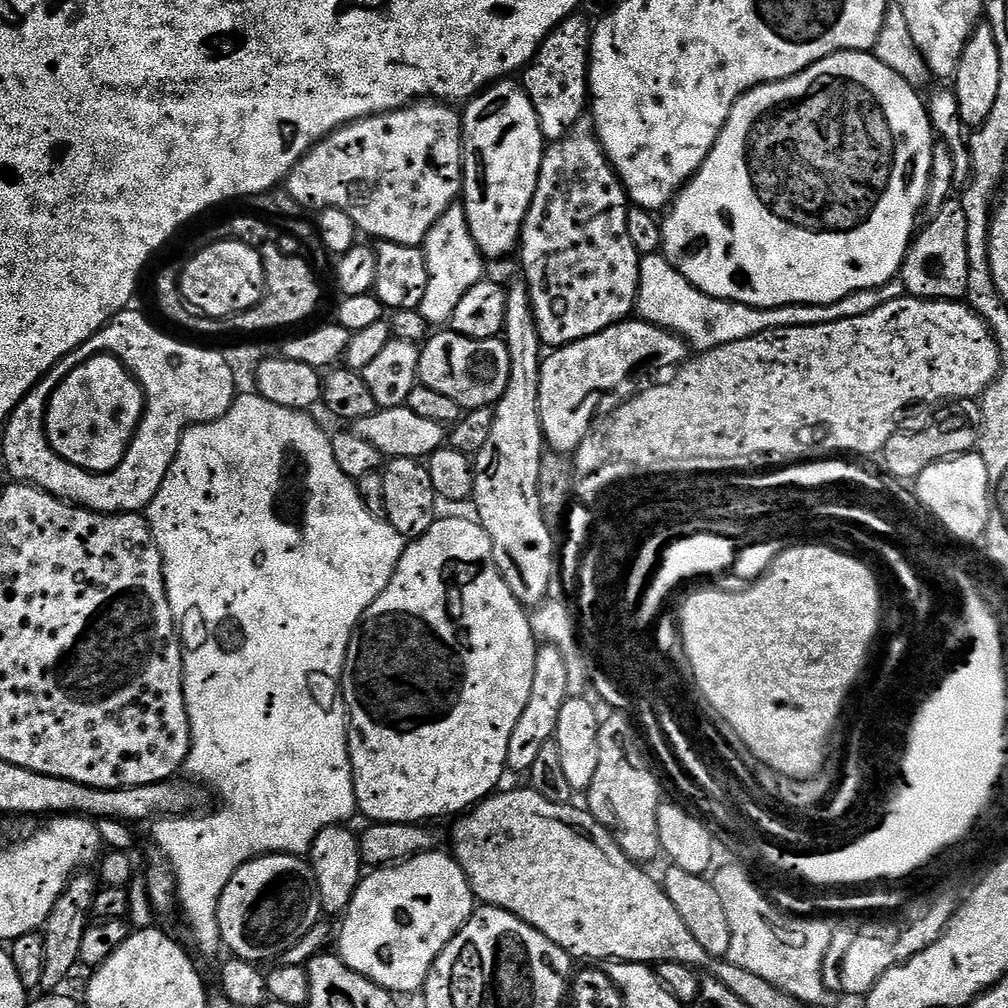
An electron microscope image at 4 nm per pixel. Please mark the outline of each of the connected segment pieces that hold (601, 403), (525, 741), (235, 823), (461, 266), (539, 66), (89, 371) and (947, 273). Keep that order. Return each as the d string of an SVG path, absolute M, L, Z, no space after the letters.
M639 318L621 320L619 324L590 338L582 338L573 344L549 351L540 361L540 421L547 447L561 454L575 453L580 443L593 435L592 423L595 422L596 411L600 407L609 410L619 408L633 395L637 387L636 380L650 375L651 372L660 372L663 368L679 369L689 356L690 348L683 338Z
M553 644L537 647L534 658L534 683L530 685L530 702L526 702L526 710L522 710L522 718L514 726L514 734L510 734L510 746L506 746L507 771L527 774L534 766L542 746L550 742L556 735L558 713L569 700L568 686L570 677L566 674L566 658L562 658L562 650Z
M252 390L245 396L244 393L237 395L226 414L208 424L194 424L187 428L158 494L154 494L146 509L146 519L164 563L164 585L170 610L176 619L180 643L186 646L184 697L190 718L192 745L183 771L209 784L224 799L224 805L209 816L185 814L155 821L155 847L163 852L174 870L179 911L184 911L192 927L192 936L204 956L216 956L222 952L218 902L222 898L222 890L226 890L226 882L234 878L243 864L265 854L307 853L322 830L343 825L358 812L356 787L352 781L352 759L348 753L348 710L344 706L340 678L344 674L346 654L354 630L369 606L380 597L382 590L386 590L390 578L394 578L394 570L406 547L406 537L398 534L387 519L366 510L357 481L345 474L334 458L332 436L324 433L310 417L308 412L274 406L274 402L266 402L266 398Z
M457 202L448 207L446 214L433 226L430 234L426 234L422 247L430 282L426 282L426 295L422 297L418 310L429 325L444 326L451 321L454 306L462 302L462 294L466 294L466 290L470 290L486 276L486 257L474 242L463 203Z
M573 14L563 20L555 30L540 45L540 49L533 56L531 64L523 69L522 87L530 98L534 110L540 119L542 134L545 141L555 142L565 140L569 134L581 124L590 108L590 93L588 90L588 64L592 50L592 34L594 28L590 23L580 17L580 14Z
M100 348L100 352L92 352L92 356L84 356L84 360L76 360L60 380L56 380L56 388L44 396L44 416L40 416L40 432L44 432L44 444L48 444L48 452L52 456L60 458L60 464L68 460L68 468L76 465L76 472L81 472L85 465L73 459L79 448L88 448L92 456L116 457L109 464L104 460L87 461L86 467L91 476L116 476L120 468L124 468L121 460L128 460L126 453L132 452L132 444L136 440L132 435L119 440L110 433L119 426L120 420L128 416L128 400L124 396L108 396L108 363L110 358L117 365L124 365L124 356L115 352L112 356L112 348Z
M949 202L935 213L928 225L919 229L898 276L903 280L907 295L917 300L958 300L968 295L970 258L966 252L966 214L958 202Z

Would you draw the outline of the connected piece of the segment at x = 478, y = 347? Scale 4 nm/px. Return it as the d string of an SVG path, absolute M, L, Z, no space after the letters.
M440 330L429 335L420 350L419 383L437 394L458 402L462 410L492 408L500 401L510 382L510 354L503 339L475 340L451 330Z

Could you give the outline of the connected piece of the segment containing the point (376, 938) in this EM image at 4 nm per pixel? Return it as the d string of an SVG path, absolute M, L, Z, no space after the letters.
M447 851L423 852L403 864L369 871L363 877L350 902L348 911L343 913L344 925L340 928L340 959L358 974L370 978L387 992L419 993L428 980L430 970L444 947L460 933L462 926L474 911L472 888L460 864Z

